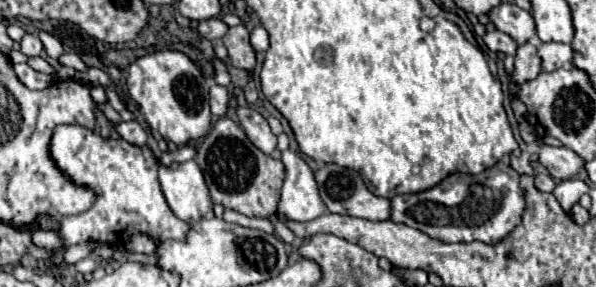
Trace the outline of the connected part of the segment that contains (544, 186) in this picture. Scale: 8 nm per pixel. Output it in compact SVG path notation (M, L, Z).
M535 174L535 188L541 192L553 192L557 184L553 182L553 178L549 174Z

